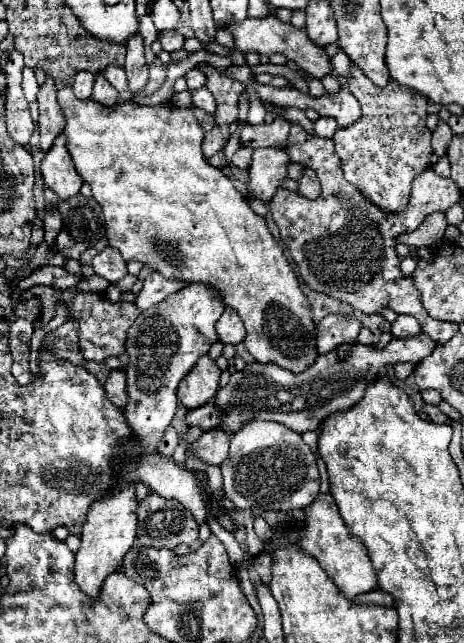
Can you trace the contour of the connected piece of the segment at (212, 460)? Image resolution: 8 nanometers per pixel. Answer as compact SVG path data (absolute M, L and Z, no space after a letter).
M208 430L196 442L192 442L188 450L192 450L206 464L220 466L228 458L228 446L230 446L230 436L226 432Z

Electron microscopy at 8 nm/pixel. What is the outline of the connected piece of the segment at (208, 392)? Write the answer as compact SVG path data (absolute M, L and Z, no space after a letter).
M202 356L178 386L180 402L188 410L200 408L210 402L212 396L216 396L218 392L220 374L222 370L216 366L216 362L210 356Z

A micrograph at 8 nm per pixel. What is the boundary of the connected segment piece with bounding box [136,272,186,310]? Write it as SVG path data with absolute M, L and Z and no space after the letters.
M152 272L146 276L144 280L144 286L138 294L138 300L136 300L136 306L140 310L148 310L152 306L156 306L158 302L162 302L166 296L178 292L180 288L184 288L186 282L180 282L180 280L172 280L172 278L164 278L162 274L158 272Z

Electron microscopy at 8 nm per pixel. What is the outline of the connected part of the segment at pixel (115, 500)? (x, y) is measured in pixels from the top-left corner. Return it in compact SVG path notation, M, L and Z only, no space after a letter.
M130 484L122 490L114 490L104 502L96 502L88 512L80 538L82 544L76 552L74 580L80 590L94 600L98 598L106 576L120 570L124 554L128 552L128 548L132 548L136 540L136 504L138 502L134 498L134 484Z

